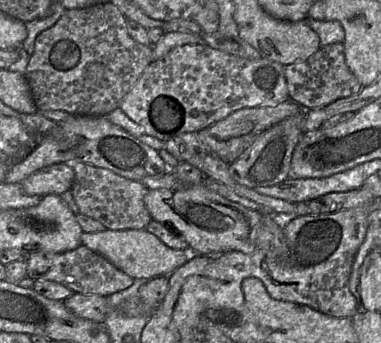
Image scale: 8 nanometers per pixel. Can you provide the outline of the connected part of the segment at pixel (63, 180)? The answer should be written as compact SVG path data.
M57 163L43 167L21 182L23 191L28 195L61 195L71 189L74 181L74 169L71 164Z

